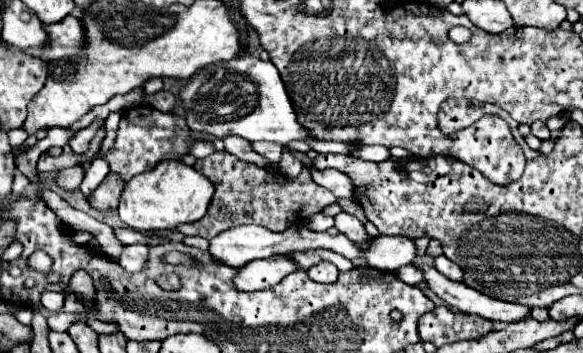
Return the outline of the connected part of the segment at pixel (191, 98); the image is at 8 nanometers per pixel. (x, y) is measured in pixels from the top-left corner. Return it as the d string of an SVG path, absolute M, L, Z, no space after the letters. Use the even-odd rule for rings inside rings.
M248 47L240 57L232 61L222 61L220 65L210 65L186 83L180 93L180 107L186 111L186 123L192 131L204 131L216 139L228 135L242 137L246 141L274 141L286 145L290 141L304 141L310 133L300 127L292 101L286 95L284 83L278 69L268 61L260 61L250 55ZM248 81L248 83L244 83Z

